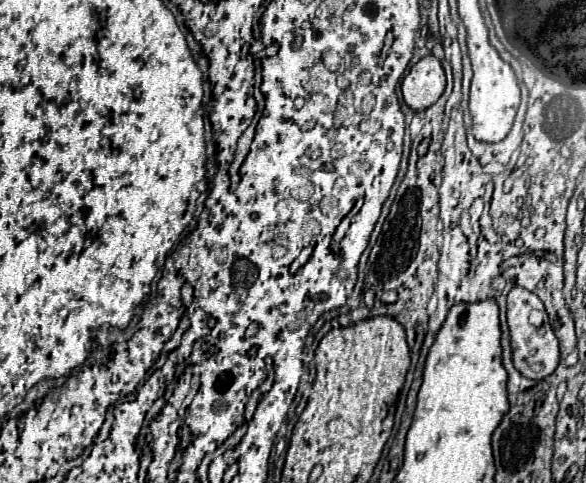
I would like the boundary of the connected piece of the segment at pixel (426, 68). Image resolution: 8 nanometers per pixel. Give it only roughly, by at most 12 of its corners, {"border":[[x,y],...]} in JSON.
{"border":[[427,54],[413,64],[401,84],[413,110],[439,100],[445,70]]}

